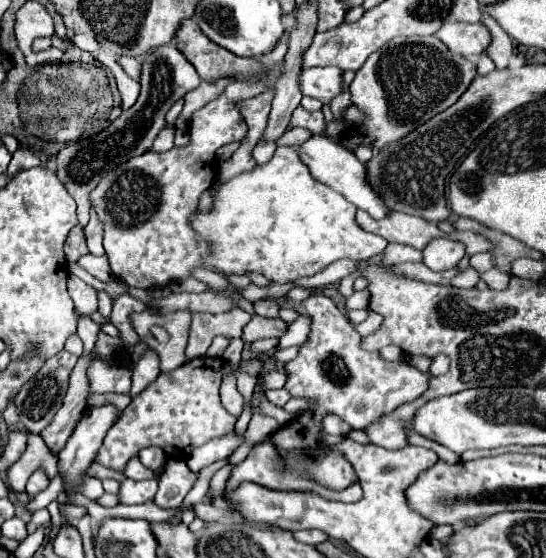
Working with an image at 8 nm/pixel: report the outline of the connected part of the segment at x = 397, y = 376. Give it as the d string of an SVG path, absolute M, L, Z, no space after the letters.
M314 292L304 302L286 302L282 298L278 298L278 302L282 306L296 308L300 314L308 314L312 318L312 332L308 340L300 346L298 356L286 364L286 390L292 396L310 398L314 406L300 414L296 420L292 420L288 426L276 430L270 438L284 450L298 450L304 456L312 458L312 462L304 468L314 480L326 484L328 488L346 488L356 480L356 474L354 468L340 454L314 458L314 452L324 446L318 434L322 430L322 418L332 412L346 420L352 430L364 430L382 414L388 414L400 404L418 398L426 390L430 374L418 372L408 362L384 362L378 352L362 350L360 336L358 332L354 332L348 318L342 316L334 302L320 292Z

